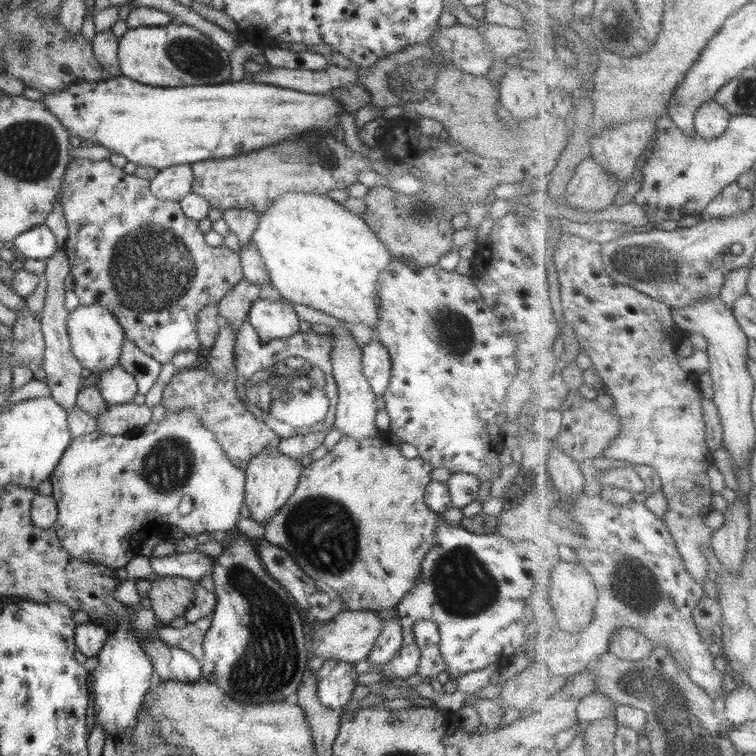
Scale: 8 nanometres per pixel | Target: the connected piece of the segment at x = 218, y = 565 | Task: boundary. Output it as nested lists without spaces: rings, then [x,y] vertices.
[[[237,531],[225,541],[222,554],[215,557],[212,578],[217,604],[203,640],[202,678],[218,685],[230,698],[244,704],[292,699],[306,678],[309,661],[307,626],[293,596],[266,572],[257,554],[256,542]]]

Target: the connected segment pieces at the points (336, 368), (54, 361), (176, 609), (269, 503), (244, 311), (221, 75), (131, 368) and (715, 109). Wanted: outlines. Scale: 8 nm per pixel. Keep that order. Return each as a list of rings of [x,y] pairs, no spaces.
[[[338,321],[339,324],[328,334],[331,341],[331,366],[332,375],[336,380],[338,403],[335,407],[335,426],[343,435],[362,439],[368,437],[381,437],[376,427],[376,396],[373,394],[368,380],[363,376],[361,357],[362,352],[355,340],[355,334],[351,332],[351,325]]]
[[[64,246],[59,248],[50,258],[45,259],[46,268],[44,275],[48,280],[46,285],[47,295],[41,316],[41,332],[45,341],[45,354],[43,355],[43,367],[45,386],[49,389],[49,395],[60,404],[67,412],[72,411],[77,406],[77,397],[82,390],[82,370],[84,368],[80,362],[72,355],[70,338],[67,334],[66,322],[70,311],[66,308],[64,294],[66,286],[64,280],[70,274],[70,261],[64,250]]]
[[[160,576],[151,581],[148,599],[158,620],[167,625],[193,606],[195,592],[195,581],[182,576]]]
[[[268,447],[258,452],[245,471],[244,506],[250,511],[250,517],[259,524],[266,523],[266,519],[272,517],[293,495],[303,471],[299,460],[285,456],[278,447]]]
[[[242,279],[230,289],[217,304],[221,322],[227,324],[237,334],[239,327],[248,319],[250,306],[260,296],[260,286]]]
[[[172,22],[164,26],[128,29],[118,39],[118,68],[122,75],[148,86],[162,88],[190,85],[217,85],[232,82],[228,53],[197,28]]]
[[[125,339],[119,357],[119,366],[132,374],[137,383],[137,393],[146,395],[157,382],[163,364],[142,353],[135,342]]]
[[[716,100],[702,105],[696,117],[698,133],[707,140],[715,140],[725,136],[733,114]]]

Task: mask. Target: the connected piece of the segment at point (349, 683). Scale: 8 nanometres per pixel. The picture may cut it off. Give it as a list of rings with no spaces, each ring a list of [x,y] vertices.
[[[328,659],[314,673],[316,675],[316,695],[332,709],[343,709],[352,699],[358,684],[358,673],[353,663]]]

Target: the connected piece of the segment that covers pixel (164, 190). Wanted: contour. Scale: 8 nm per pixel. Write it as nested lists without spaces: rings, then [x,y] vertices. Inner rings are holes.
[[[191,165],[170,166],[160,169],[150,182],[150,192],[160,200],[179,202],[192,193],[193,172]]]

